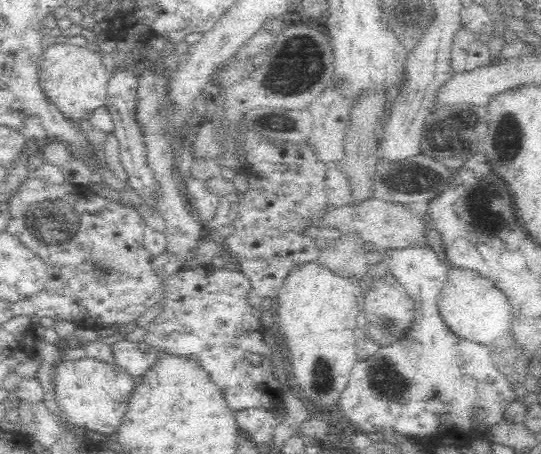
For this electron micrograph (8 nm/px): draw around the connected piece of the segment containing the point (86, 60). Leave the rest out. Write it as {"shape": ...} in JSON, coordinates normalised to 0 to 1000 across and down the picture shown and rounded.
{"shape":[[[105,90],[81,101],[68,141],[68,185],[92,231],[126,264],[152,278],[181,236],[192,236],[200,218],[200,126],[165,95],[150,104]]]}

